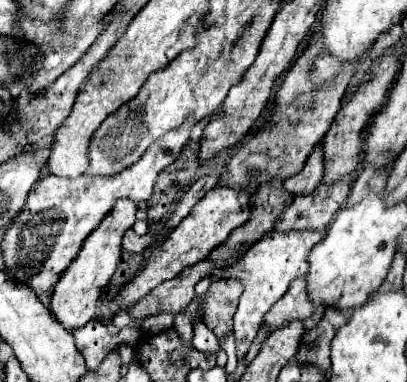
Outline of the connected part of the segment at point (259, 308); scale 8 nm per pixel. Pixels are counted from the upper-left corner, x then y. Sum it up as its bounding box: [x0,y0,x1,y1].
[220,229,326,357]

